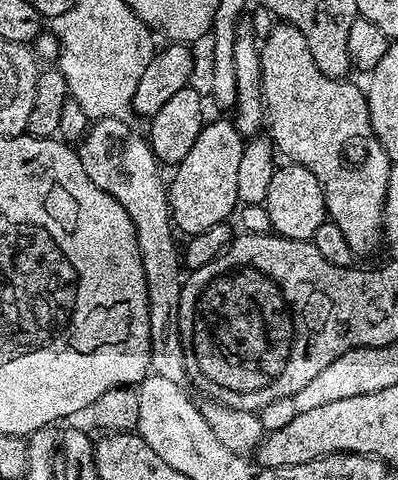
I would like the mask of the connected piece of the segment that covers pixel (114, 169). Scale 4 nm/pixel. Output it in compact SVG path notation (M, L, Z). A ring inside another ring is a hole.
M120 118L96 119L80 140L76 151L83 164L83 172L87 172L87 176L91 176L91 180L96 186L103 188L103 192L119 200L127 216L131 216L147 284L149 364L152 373L181 384L187 378L179 332L183 262L179 257L178 246L176 248L173 244L175 230L171 223L169 199L163 178L161 182L162 171L158 160L148 141L142 135L140 138L129 124Z

